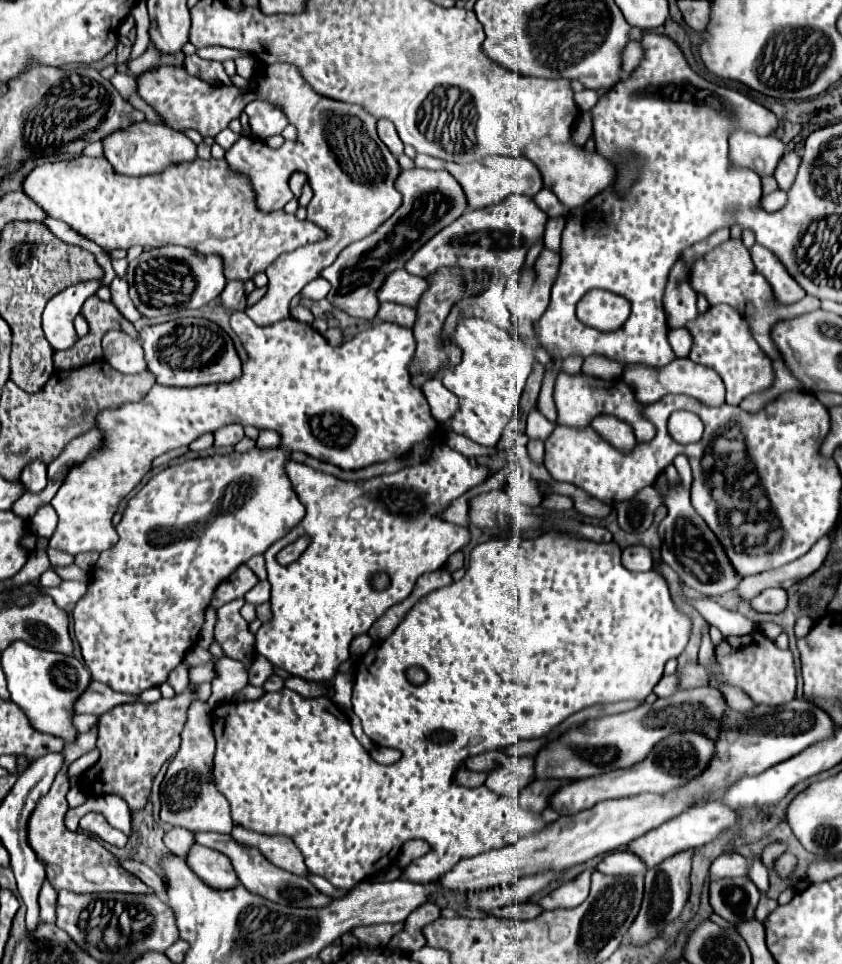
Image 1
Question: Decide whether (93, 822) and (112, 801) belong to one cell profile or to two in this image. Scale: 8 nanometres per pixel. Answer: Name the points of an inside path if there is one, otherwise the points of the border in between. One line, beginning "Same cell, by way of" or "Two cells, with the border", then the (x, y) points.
Two cells, with the border (89, 810), (102, 812), (105, 815), (105, 818), (116, 829), (123, 831), (128, 836)

